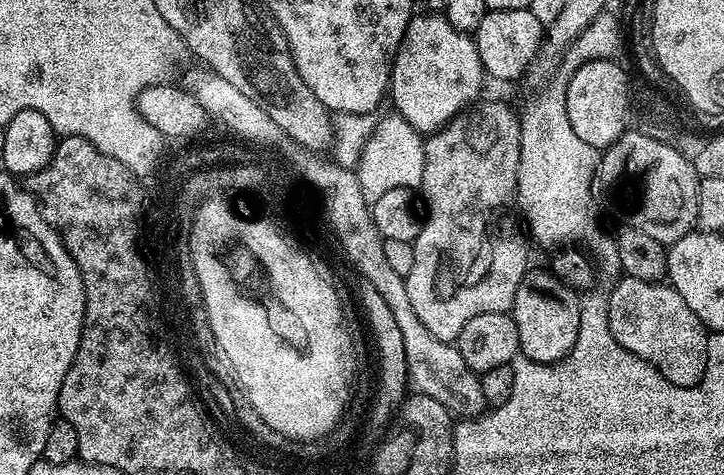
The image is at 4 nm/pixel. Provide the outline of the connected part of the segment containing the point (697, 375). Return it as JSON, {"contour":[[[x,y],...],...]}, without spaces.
{"contour":[[[624,276],[606,297],[610,334],[621,348],[654,366],[674,386],[698,384],[706,370],[708,337],[704,324],[667,283]]]}

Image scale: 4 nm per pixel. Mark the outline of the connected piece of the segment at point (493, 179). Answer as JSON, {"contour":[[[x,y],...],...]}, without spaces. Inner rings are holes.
{"contour":[[[483,104],[458,116],[424,140],[425,173],[420,188],[426,215],[422,234],[412,241],[414,266],[404,277],[410,305],[419,321],[434,338],[449,342],[455,342],[458,334],[462,334],[462,326],[466,326],[470,318],[478,318],[478,314],[511,313],[514,294],[518,294],[518,286],[530,268],[529,241],[526,236],[524,241],[520,233],[522,224],[514,211],[516,167],[520,161],[520,122],[517,113],[512,113],[504,104]]]}

